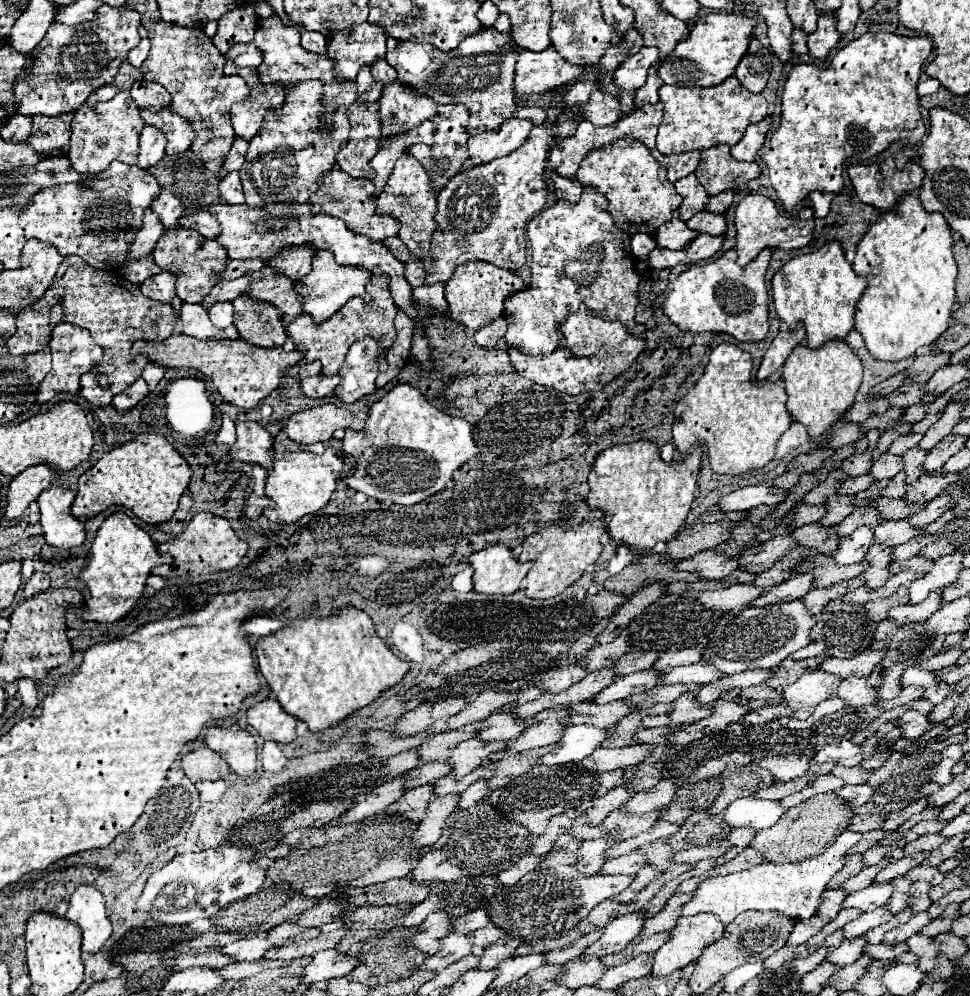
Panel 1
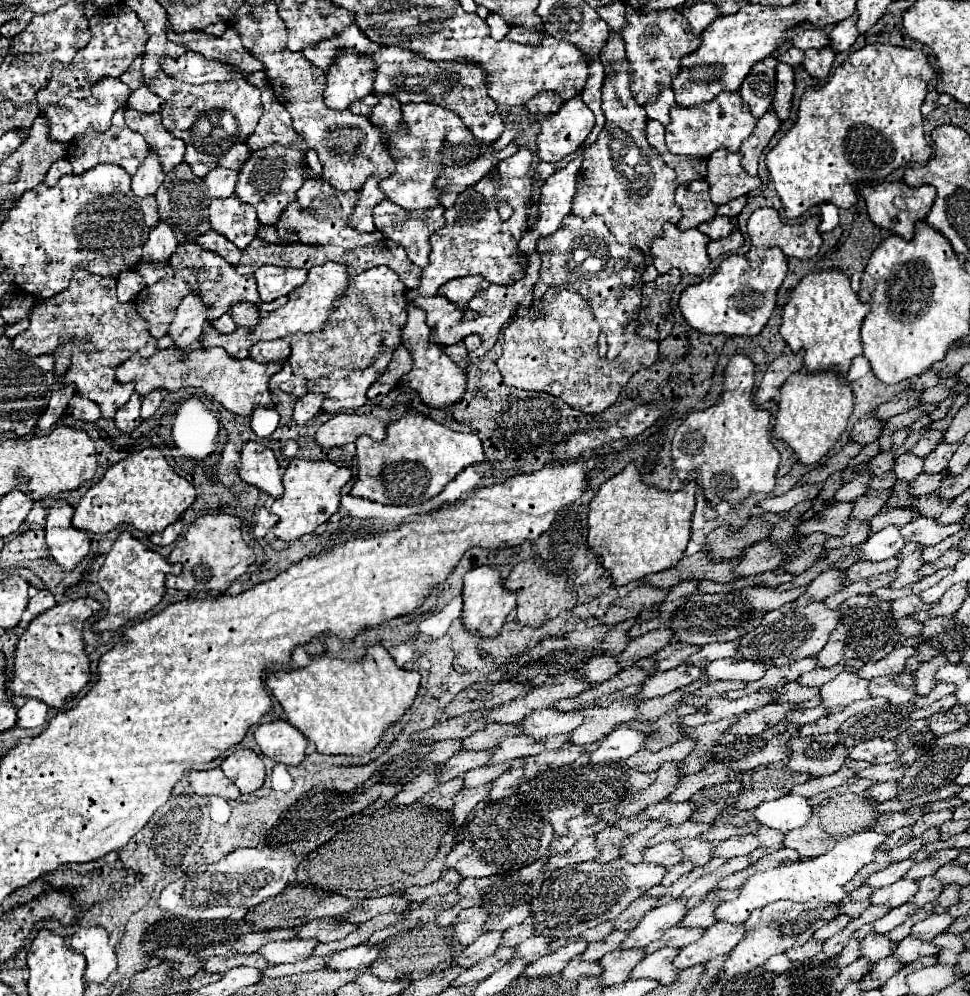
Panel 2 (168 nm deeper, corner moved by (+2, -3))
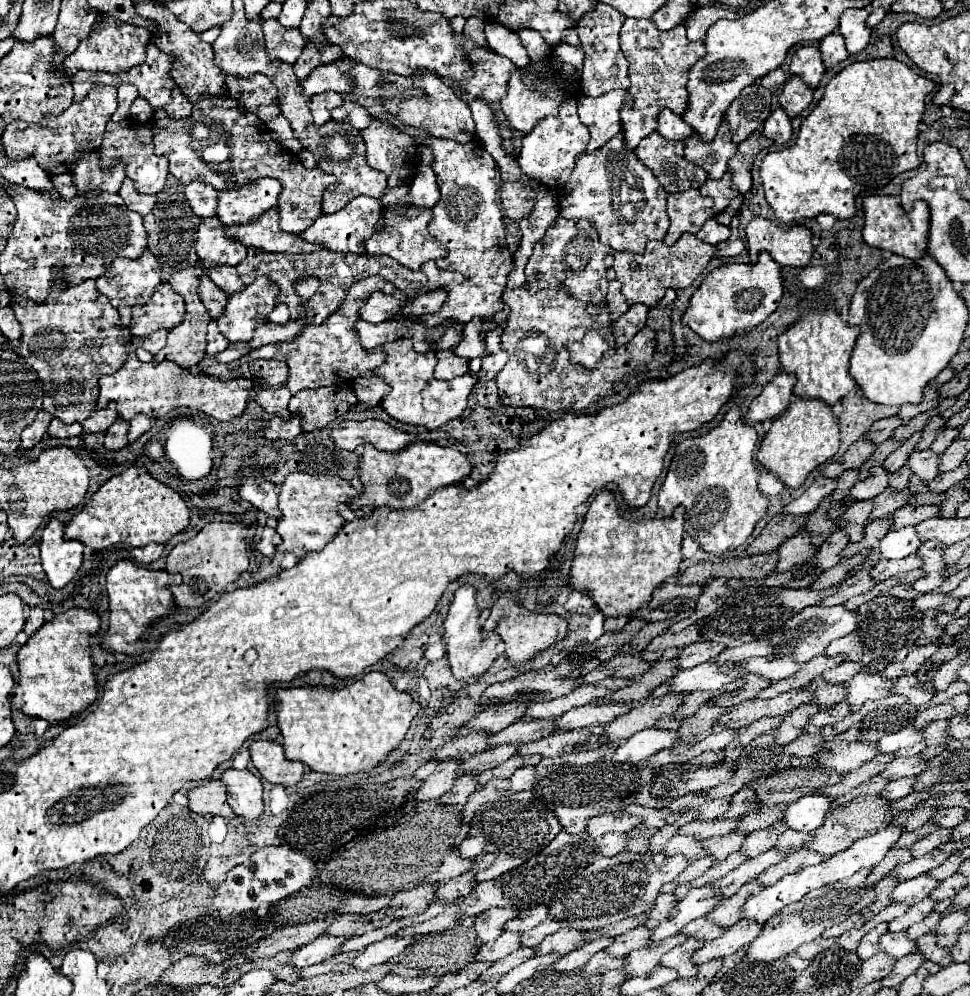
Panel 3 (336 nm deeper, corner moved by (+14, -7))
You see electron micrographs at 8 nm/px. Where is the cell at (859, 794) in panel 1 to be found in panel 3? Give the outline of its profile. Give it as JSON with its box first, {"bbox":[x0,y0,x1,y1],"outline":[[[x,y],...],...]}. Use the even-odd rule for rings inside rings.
{"bbox":[880,777,916,801],"outline":[[[902,777],[902,779],[894,779],[888,783],[888,787],[880,793],[884,799],[888,801],[898,801],[906,795],[912,793],[914,789],[914,783],[916,783],[916,777]]]}

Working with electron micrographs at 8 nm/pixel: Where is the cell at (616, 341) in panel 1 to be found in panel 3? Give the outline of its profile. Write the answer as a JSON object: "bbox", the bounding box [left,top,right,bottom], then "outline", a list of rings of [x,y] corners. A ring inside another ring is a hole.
{"bbox":[496,277,656,413],"outline":[[[554,277],[548,279],[548,287],[536,293],[528,291],[528,285],[520,285],[514,289],[504,289],[502,301],[510,307],[510,319],[502,333],[502,349],[508,353],[508,363],[496,377],[498,393],[506,395],[506,401],[512,407],[534,407],[548,411],[574,411],[582,413],[600,399],[612,395],[614,381],[626,375],[630,369],[636,369],[642,363],[652,361],[656,351],[656,331],[644,327],[630,343],[620,345],[612,355],[602,357],[600,363],[592,371],[572,365],[568,357],[568,349],[564,349],[566,341],[582,339],[590,329],[599,329],[598,323],[592,319],[596,315],[596,307],[592,303],[582,303],[574,299],[568,287]]]}

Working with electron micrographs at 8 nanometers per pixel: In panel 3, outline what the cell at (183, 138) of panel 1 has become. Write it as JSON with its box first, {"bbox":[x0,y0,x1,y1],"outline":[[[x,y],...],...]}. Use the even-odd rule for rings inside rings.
{"bbox":[100,119,168,195],"outline":[[[126,119],[118,123],[108,121],[104,141],[100,147],[100,167],[112,167],[118,161],[126,165],[126,175],[134,181],[134,187],[138,193],[156,195],[162,191],[168,177],[168,167],[164,157],[154,155],[154,143],[148,127],[142,127],[142,123],[136,123],[134,119]]]}

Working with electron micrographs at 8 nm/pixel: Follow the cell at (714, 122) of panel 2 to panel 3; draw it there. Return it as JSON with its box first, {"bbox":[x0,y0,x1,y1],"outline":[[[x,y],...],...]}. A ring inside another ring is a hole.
{"bbox":[684,119,736,179],"outline":[[[722,119],[722,125],[714,141],[704,143],[698,139],[698,135],[692,133],[688,139],[684,139],[684,143],[686,143],[684,149],[686,159],[698,163],[708,173],[710,179],[722,179],[722,175],[728,169],[730,157],[736,153],[736,145],[732,143],[732,135],[726,119]]]}

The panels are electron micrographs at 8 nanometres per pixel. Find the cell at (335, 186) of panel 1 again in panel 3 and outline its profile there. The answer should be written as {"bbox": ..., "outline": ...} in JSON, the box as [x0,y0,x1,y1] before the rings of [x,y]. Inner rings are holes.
{"bbox":[226,211,324,253],"outline":[[[264,211],[258,219],[250,223],[238,223],[226,227],[226,237],[240,241],[246,247],[256,247],[268,253],[312,253],[324,249],[322,245],[310,245],[298,235],[290,235],[280,231],[278,227],[278,211]]]}

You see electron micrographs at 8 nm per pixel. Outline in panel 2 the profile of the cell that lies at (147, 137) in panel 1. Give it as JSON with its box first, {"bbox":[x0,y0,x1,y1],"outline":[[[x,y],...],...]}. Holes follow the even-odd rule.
{"bbox":[132,151,166,197],"outline":[[[148,151],[146,159],[142,161],[136,175],[132,177],[132,191],[140,197],[154,195],[164,177],[166,177],[166,173],[162,171],[162,167],[158,163],[158,157],[154,155],[154,151]]]}

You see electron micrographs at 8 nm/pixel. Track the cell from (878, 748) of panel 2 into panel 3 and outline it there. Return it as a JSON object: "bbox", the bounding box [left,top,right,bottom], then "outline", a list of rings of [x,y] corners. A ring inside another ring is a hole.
{"bbox":[878,725,926,757],"outline":[[[908,725],[898,733],[882,737],[878,741],[878,749],[882,753],[892,753],[894,757],[910,757],[926,749],[926,737],[922,729],[914,729],[912,725]]]}

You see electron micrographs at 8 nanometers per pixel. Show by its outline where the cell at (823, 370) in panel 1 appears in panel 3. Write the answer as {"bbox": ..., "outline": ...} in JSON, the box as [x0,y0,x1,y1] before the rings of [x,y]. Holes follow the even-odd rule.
{"bbox":[756,397,840,489],"outline":[[[794,397],[788,411],[782,417],[774,419],[770,431],[766,433],[764,441],[760,443],[756,457],[786,487],[798,489],[806,481],[810,471],[814,471],[818,465],[822,465],[832,455],[836,455],[838,447],[840,447],[838,423],[832,415],[832,409],[818,399]]]}

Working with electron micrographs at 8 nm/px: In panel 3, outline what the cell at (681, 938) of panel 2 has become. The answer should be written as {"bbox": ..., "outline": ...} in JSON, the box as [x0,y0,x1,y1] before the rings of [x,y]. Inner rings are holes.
{"bbox":[682,917,726,941],"outline":[[[700,917],[682,929],[684,935],[692,935],[692,937],[704,939],[704,941],[712,941],[712,939],[724,935],[724,931],[726,931],[726,927],[720,927],[712,919],[706,919],[706,917]]]}

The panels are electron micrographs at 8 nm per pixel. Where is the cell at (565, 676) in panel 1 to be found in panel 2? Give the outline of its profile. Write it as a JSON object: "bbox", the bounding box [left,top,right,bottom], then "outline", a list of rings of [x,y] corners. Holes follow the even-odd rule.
{"bbox":[576,657,620,683],"outline":[[[596,657],[590,663],[586,663],[584,667],[580,667],[576,673],[582,675],[586,679],[586,683],[602,683],[606,679],[610,679],[610,675],[616,675],[620,671],[620,667],[616,665],[614,657]]]}

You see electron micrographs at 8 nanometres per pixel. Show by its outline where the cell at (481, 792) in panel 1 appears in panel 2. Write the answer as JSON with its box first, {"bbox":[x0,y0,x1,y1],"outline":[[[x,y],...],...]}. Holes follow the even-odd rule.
{"bbox":[488,768,523,801],"outline":[[[523,768],[512,769],[495,779],[488,795],[489,799],[497,801],[514,794],[518,789],[519,779],[521,780],[523,774]]]}

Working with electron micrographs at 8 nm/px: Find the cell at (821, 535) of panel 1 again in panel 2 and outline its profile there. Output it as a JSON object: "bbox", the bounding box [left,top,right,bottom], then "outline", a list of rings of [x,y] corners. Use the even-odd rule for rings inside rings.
{"bbox":[824,519,870,549],"outline":[[[850,519],[850,523],[846,525],[846,535],[844,537],[826,537],[824,547],[826,549],[840,549],[840,547],[856,547],[862,543],[862,539],[866,541],[866,537],[870,535],[870,529],[866,525],[866,521],[858,521],[858,519]]]}

